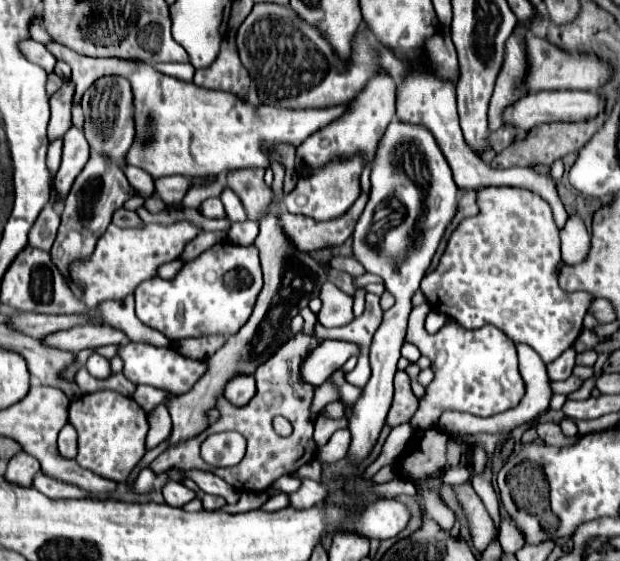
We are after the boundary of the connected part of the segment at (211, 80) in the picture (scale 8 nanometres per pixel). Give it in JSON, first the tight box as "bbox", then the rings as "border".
{"bbox":[193,39,249,99],"border":[[[233,39],[223,41],[217,61],[207,69],[199,69],[195,73],[193,83],[201,85],[205,89],[231,91],[233,95],[241,95],[241,99],[247,97],[249,75],[247,75],[245,67],[239,61],[237,45],[235,45]]]}

